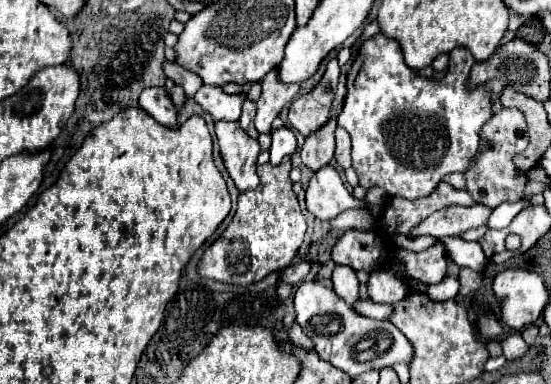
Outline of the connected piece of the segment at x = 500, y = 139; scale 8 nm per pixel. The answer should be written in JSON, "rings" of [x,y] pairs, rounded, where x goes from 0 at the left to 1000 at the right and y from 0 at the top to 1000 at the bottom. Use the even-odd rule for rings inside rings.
{"rings":[[[911,281],[882,318],[871,354],[878,359],[878,370],[871,370],[871,401],[864,401],[864,432],[857,432],[857,443],[842,453],[846,495],[860,510],[864,526],[886,542],[900,542],[907,526],[947,521],[955,469],[944,453],[936,453],[936,432],[929,411],[958,380],[958,339],[955,339],[951,297],[944,297],[944,286]]]}

